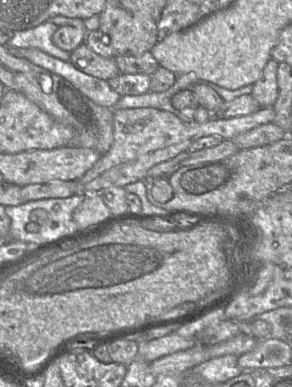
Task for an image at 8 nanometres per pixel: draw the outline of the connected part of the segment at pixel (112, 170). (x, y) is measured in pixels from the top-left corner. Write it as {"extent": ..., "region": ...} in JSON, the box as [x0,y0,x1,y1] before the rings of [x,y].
{"extent":[76,107,276,195],"region":[[[262,107],[257,112],[232,118],[218,118],[212,116],[204,123],[185,123],[171,112],[155,108],[133,108],[114,110],[113,116],[113,143],[110,149],[102,154],[94,166],[88,170],[76,184],[76,195],[98,193],[109,186],[124,187],[127,184],[144,180],[147,172],[153,166],[168,161],[178,154],[188,150],[188,147],[197,139],[210,135],[218,135],[224,139],[234,137],[254,129],[260,125],[274,123],[276,113],[273,107]]]}

